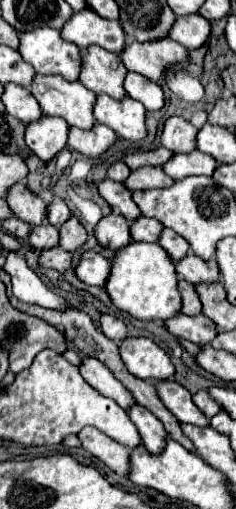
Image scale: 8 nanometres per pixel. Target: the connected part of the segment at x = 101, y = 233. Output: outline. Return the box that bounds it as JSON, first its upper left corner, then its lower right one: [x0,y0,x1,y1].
[95,214,131,252]

